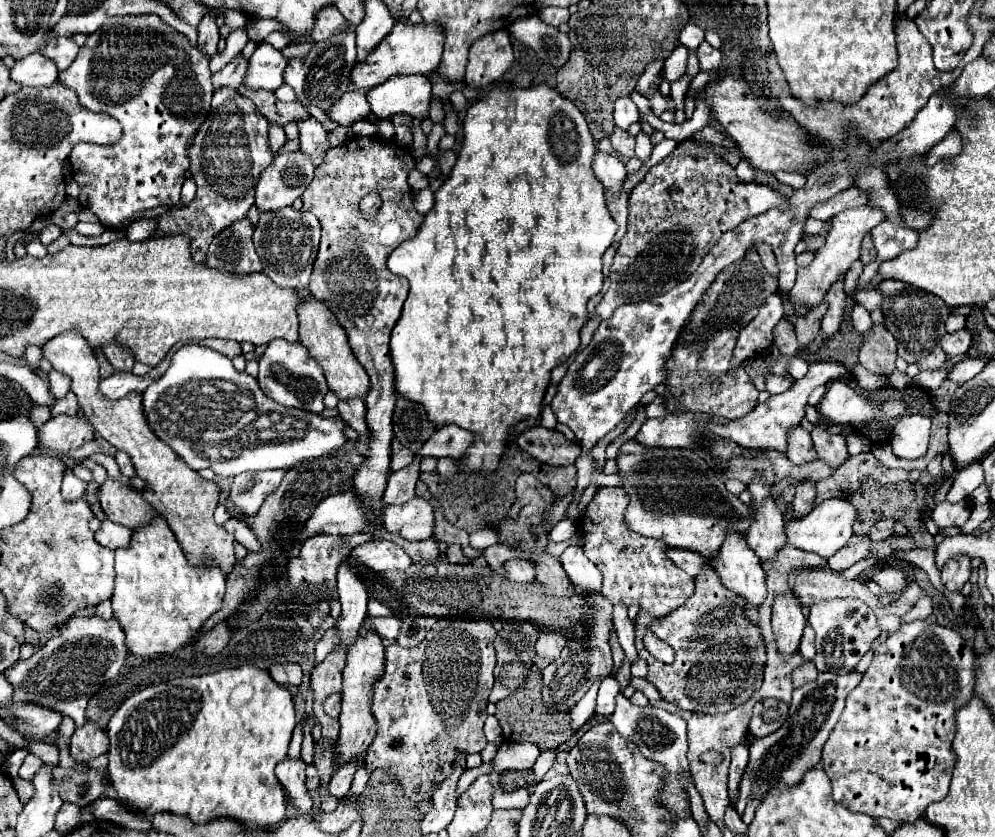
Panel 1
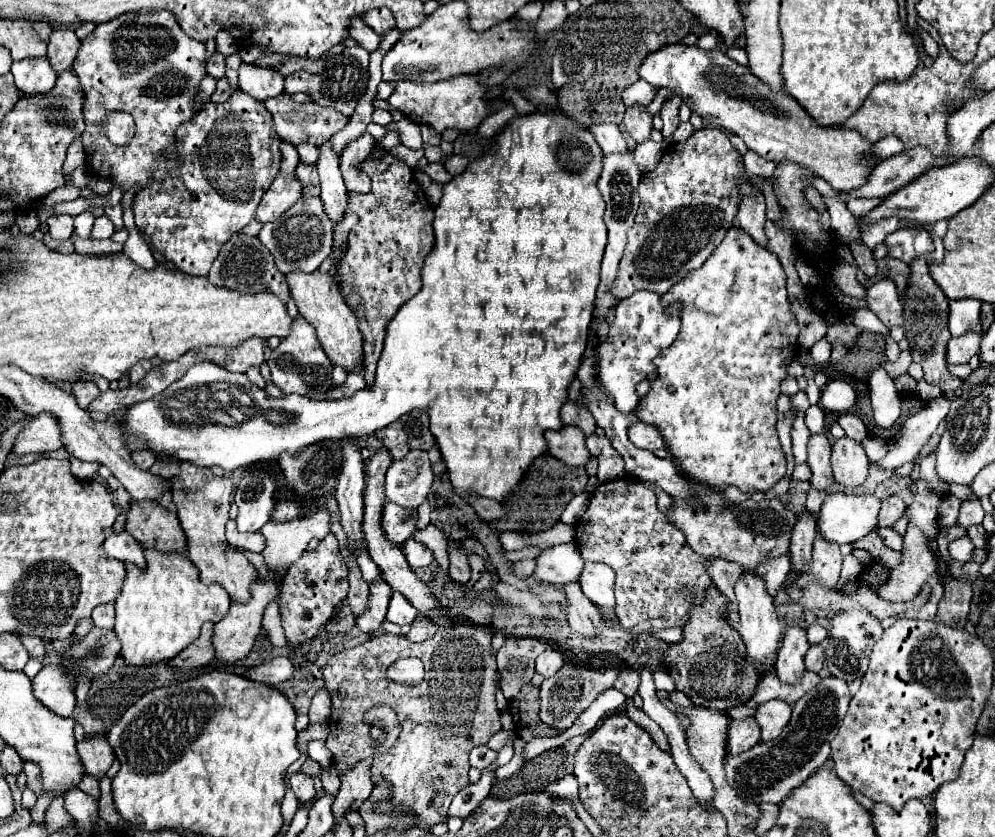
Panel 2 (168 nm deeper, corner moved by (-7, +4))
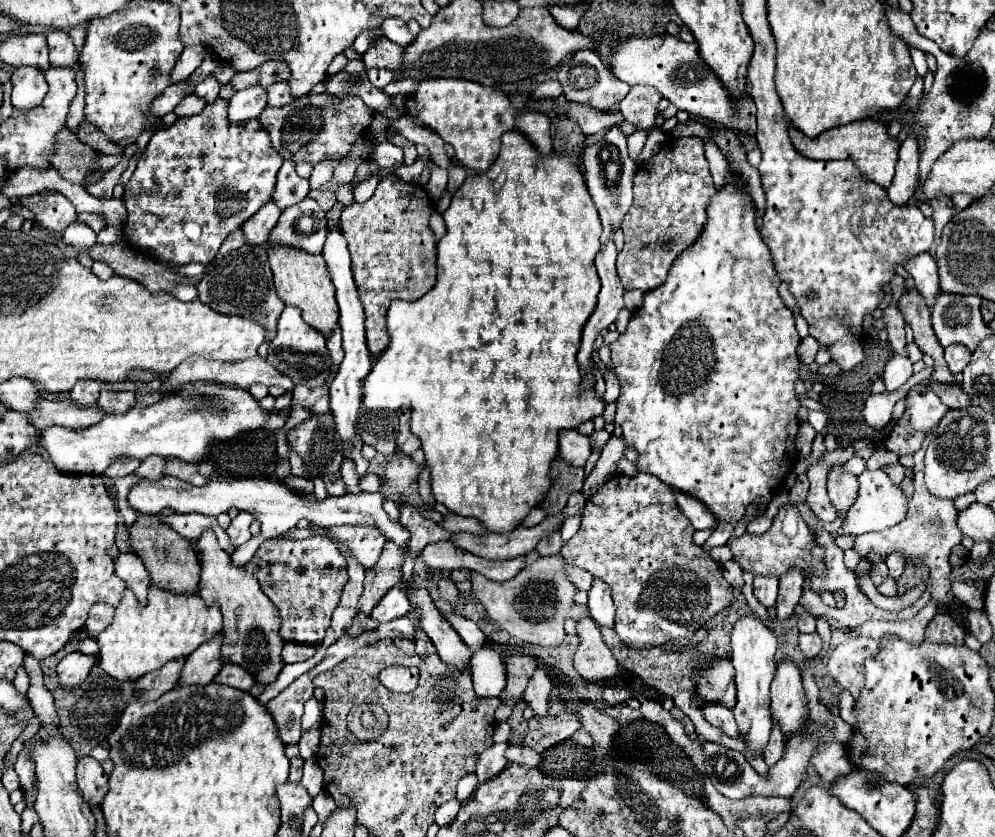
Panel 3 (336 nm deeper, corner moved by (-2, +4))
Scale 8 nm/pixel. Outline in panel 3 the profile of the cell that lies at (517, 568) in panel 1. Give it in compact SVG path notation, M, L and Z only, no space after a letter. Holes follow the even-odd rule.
M568 565L568 575L570 575L570 579L574 581L574 585L576 585L578 589L582 589L582 591L590 591L594 577L592 577L588 571L582 571L580 567Z

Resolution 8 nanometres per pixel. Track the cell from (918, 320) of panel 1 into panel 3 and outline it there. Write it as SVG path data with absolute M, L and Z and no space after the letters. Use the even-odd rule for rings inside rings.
M930 381L930 387L934 387L934 391L938 393L938 397L942 399L942 403L948 409L966 409L966 407L970 407L970 399L962 391L960 385L942 385L942 383L936 383L936 381Z

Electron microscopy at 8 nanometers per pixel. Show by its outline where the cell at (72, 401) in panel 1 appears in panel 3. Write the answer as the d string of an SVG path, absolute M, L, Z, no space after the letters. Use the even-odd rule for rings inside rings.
M78 381L72 391L70 391L72 399L80 405L80 407L94 407L98 403L98 395L100 395L100 383L98 381Z

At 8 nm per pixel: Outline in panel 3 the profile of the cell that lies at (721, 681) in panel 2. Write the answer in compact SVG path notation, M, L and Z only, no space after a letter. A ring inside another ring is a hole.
M716 659L708 669L698 671L700 699L720 703L728 709L734 707L734 667L728 659Z

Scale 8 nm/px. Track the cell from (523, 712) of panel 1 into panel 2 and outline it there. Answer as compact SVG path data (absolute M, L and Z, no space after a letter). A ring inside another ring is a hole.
M527 683L519 695L509 701L517 737L529 741L531 737L557 737L557 731L547 729L539 719L539 687Z

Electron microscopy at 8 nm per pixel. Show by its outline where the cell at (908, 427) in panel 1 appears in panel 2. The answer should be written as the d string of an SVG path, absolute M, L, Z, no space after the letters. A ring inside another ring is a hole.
M937 397L929 401L925 409L911 415L899 429L897 437L889 443L889 453L883 461L879 461L879 465L895 469L895 467L915 461L923 445L937 431L939 421L947 417L947 411L949 411L949 401L945 397Z

